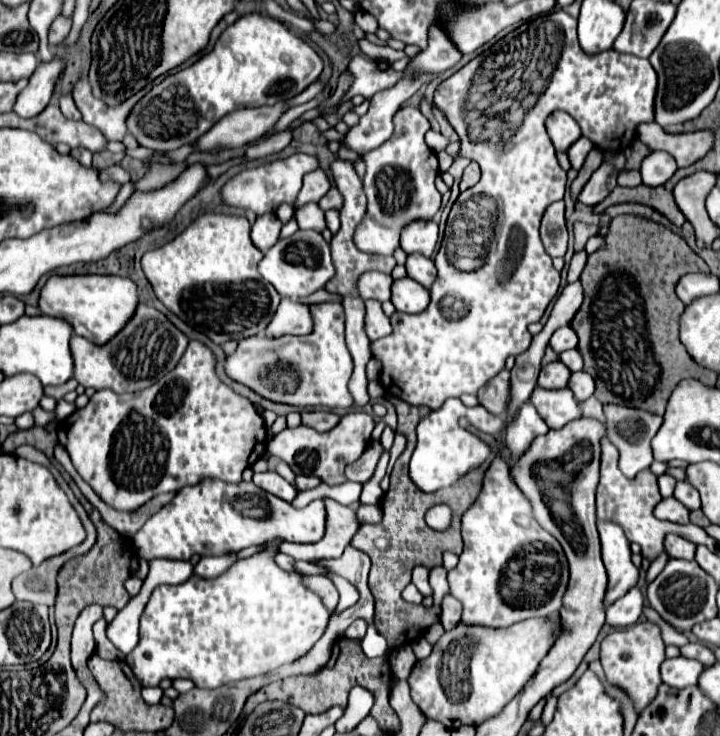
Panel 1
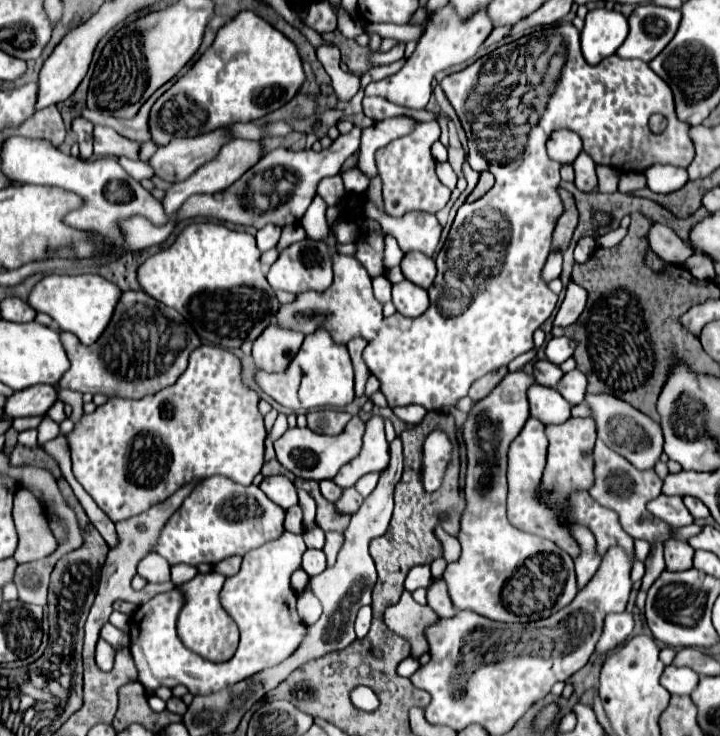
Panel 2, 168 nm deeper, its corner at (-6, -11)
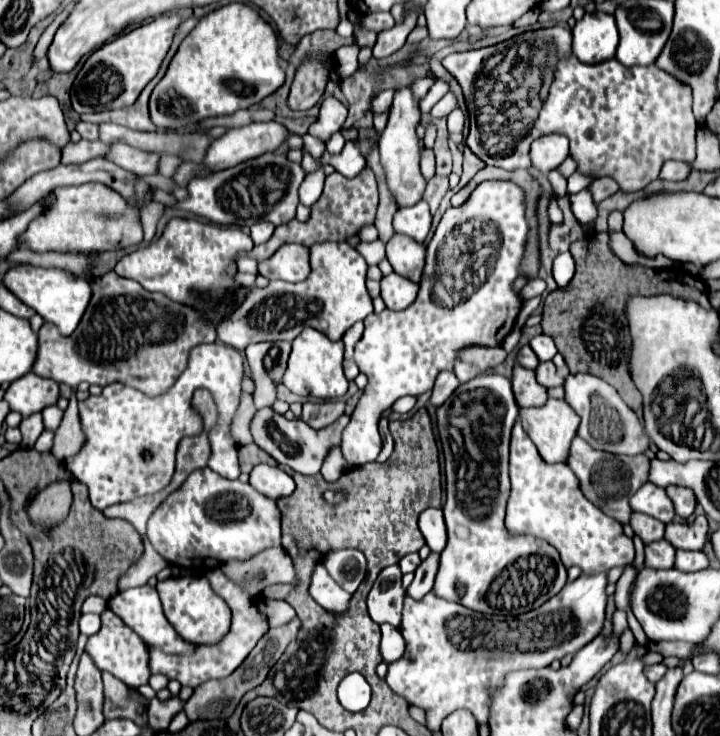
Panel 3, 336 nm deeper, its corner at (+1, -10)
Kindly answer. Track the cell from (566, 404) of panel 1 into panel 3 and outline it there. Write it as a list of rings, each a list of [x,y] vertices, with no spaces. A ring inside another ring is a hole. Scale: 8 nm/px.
[[[522,366],[514,368],[512,390],[520,408],[540,408],[548,402],[548,390],[538,384],[532,370],[524,370]]]

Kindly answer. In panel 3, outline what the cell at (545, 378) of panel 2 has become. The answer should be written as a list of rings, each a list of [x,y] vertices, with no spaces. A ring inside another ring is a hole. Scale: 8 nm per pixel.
[[[522,346],[518,350],[518,364],[524,366],[524,368],[528,368],[528,370],[536,370],[538,364],[540,364],[540,360],[536,358],[536,354],[532,352],[530,346]]]

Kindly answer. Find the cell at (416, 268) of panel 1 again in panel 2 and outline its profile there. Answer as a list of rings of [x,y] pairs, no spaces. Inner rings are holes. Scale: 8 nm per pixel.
[[[409,251],[403,255],[401,271],[411,283],[429,289],[435,279],[435,261],[427,259],[427,255],[419,255],[419,251]]]

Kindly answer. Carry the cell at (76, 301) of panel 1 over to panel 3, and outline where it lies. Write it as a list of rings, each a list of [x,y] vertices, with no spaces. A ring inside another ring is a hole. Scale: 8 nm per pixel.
[[[30,264],[10,268],[8,274],[4,276],[4,286],[24,304],[34,308],[46,322],[56,324],[64,336],[70,336],[78,328],[92,298],[90,282],[62,268],[40,268]]]

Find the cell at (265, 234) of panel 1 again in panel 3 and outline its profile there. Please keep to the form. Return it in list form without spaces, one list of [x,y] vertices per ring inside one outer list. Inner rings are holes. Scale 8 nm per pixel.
[[[258,222],[250,228],[250,236],[252,236],[252,242],[258,246],[258,244],[264,244],[268,242],[268,238],[272,236],[274,232],[274,226],[270,222]]]

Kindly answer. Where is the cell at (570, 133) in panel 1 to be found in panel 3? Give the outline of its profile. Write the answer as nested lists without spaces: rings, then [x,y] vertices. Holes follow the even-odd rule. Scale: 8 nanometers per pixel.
[[[548,134],[532,142],[530,158],[534,168],[542,170],[544,174],[558,168],[568,158],[568,138],[562,134]]]

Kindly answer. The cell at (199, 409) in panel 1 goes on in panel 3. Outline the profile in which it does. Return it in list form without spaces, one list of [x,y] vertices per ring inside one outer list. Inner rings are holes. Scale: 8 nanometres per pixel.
[[[212,342],[200,344],[190,352],[186,370],[162,396],[146,396],[124,384],[106,386],[100,396],[90,396],[88,400],[78,402],[86,444],[80,454],[66,460],[66,468],[78,482],[88,486],[90,502],[98,510],[160,492],[172,480],[180,438],[202,430],[200,416],[192,410],[190,400],[196,388],[206,388],[218,406],[218,424],[208,432],[212,448],[208,468],[228,480],[236,480],[240,476],[240,444],[234,440],[230,426],[240,404],[244,376],[246,372],[240,352],[232,346]]]

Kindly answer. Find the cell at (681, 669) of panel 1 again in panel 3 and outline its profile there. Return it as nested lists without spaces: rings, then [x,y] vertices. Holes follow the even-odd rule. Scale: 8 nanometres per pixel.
[[[654,664],[654,666],[646,666],[644,670],[646,670],[646,672],[644,672],[644,674],[646,674],[646,678],[648,678],[650,682],[654,682],[654,684],[656,684],[658,680],[662,680],[662,678],[664,678],[664,674],[668,672],[668,666],[664,666],[664,664]]]

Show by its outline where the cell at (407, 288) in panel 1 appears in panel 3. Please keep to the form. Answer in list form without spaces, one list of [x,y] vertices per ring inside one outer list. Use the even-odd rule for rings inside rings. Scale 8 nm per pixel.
[[[396,272],[382,278],[382,298],[386,302],[386,308],[390,310],[408,308],[416,300],[416,294],[418,294],[418,284],[398,276]]]

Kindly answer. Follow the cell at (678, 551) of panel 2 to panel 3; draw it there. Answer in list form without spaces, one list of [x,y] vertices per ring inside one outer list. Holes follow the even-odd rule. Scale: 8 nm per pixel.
[[[658,540],[646,546],[646,566],[656,570],[674,568],[676,548],[668,540]]]

